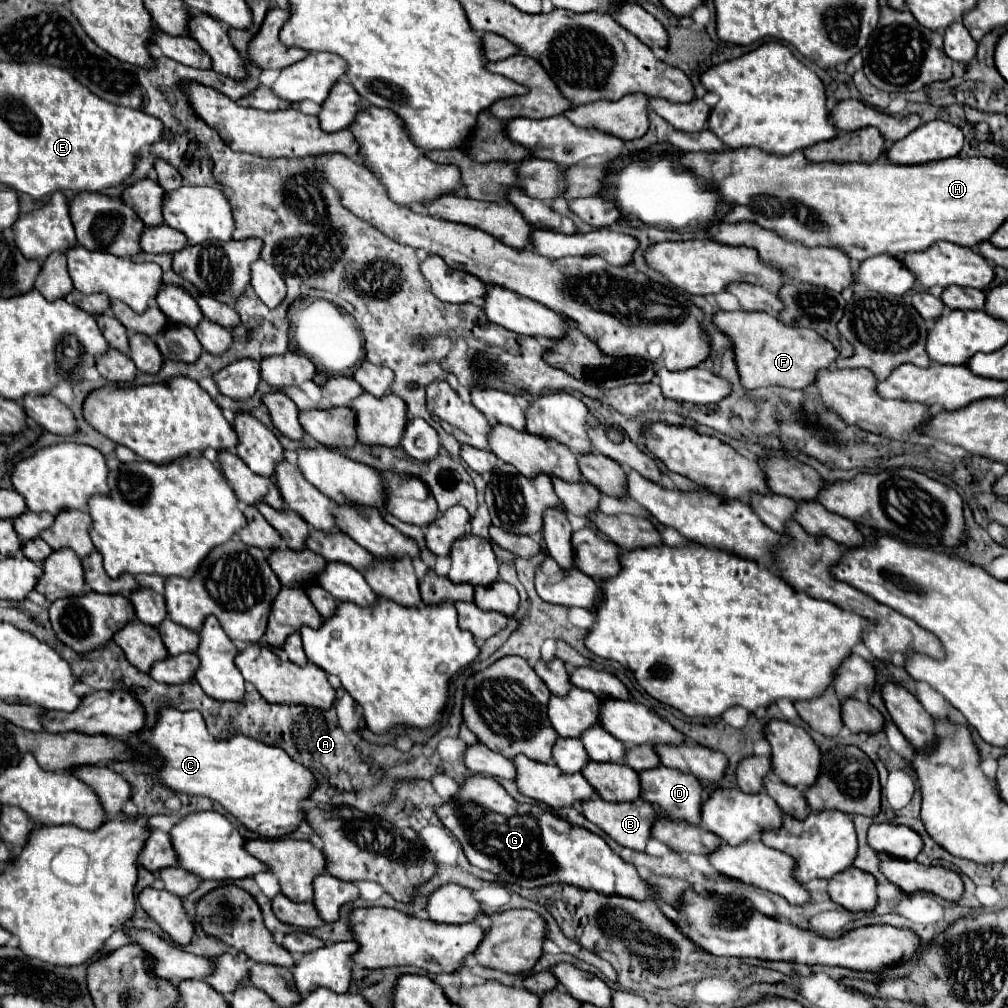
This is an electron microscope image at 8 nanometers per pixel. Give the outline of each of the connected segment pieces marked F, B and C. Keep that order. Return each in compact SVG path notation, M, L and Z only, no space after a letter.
M719 311L713 317L715 325L727 333L735 345L735 359L739 367L741 383L747 389L757 387L789 387L807 389L815 383L815 375L823 369L833 367L839 353L835 347L811 329L797 329L781 323L777 317L767 313L747 313L747 311Z
M599 797L581 801L583 815L595 823L599 829L603 829L613 841L617 841L623 847L635 849L635 851L645 851L645 843L651 837L651 827L653 827L653 817L661 815L661 807L655 807L653 803L647 803L645 799L635 799L627 803L609 803Z
M161 709L151 733L153 737L147 745L165 759L165 765L153 777L169 789L187 795L205 795L221 803L247 829L269 839L285 837L297 831L305 821L301 803L317 789L317 779L307 767L289 759L283 749L265 745L247 735L215 739L207 731L199 711L183 713L177 709Z

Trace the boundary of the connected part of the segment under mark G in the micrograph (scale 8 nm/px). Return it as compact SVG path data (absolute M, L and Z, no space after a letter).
M467 777L459 793L435 807L435 813L461 843L469 863L499 875L507 885L531 889L549 883L569 883L603 895L633 899L649 899L655 895L655 891L637 875L637 869L615 855L603 837L585 827L571 825L539 805L517 803L491 777Z

